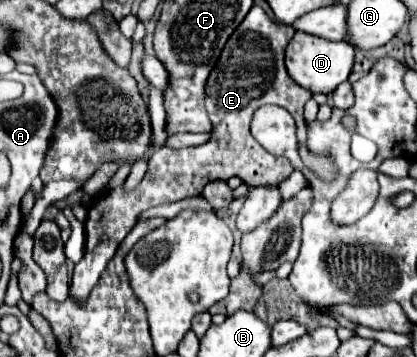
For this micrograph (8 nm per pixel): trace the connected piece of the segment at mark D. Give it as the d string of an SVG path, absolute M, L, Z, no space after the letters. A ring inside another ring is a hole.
M296 33L286 47L286 69L296 85L306 87L312 93L332 93L344 83L354 65L354 49L344 41L326 41L308 33Z

